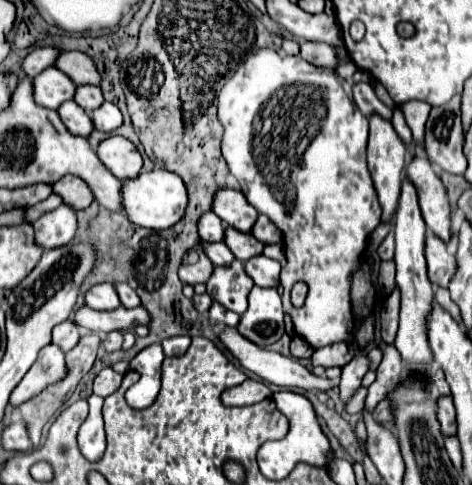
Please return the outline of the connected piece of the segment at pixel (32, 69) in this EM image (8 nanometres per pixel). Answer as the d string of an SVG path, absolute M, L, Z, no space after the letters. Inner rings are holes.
M39 47L39 49L33 49L25 61L23 61L23 69L29 77L37 77L37 73L41 73L43 69L47 67L55 67L55 61L57 61L57 55L61 55L63 51L57 49L57 47Z

